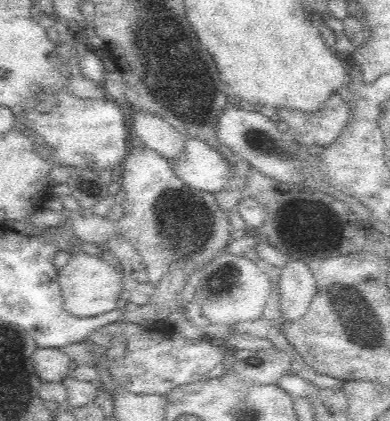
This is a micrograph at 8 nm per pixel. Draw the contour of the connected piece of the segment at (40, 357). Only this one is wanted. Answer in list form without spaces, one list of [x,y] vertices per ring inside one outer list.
[[[37,347],[33,357],[33,367],[35,371],[39,373],[41,381],[57,381],[59,383],[68,377],[69,373],[69,357],[65,355],[63,349],[43,349],[43,347]]]

